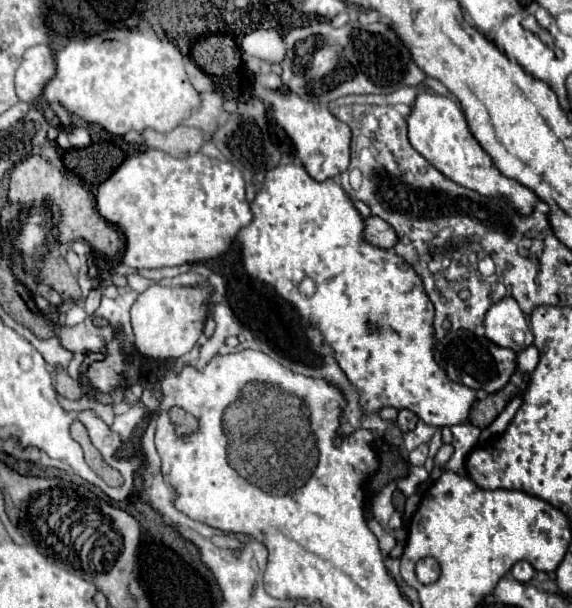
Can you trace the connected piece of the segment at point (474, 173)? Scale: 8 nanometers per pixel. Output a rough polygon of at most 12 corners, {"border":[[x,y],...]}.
{"border":[[420,92],[408,140],[456,184],[532,212],[450,96]]}

